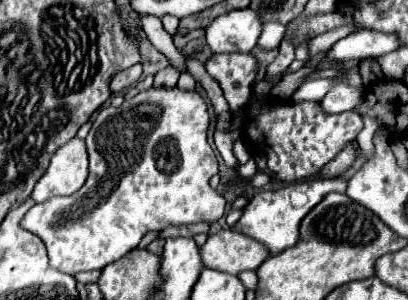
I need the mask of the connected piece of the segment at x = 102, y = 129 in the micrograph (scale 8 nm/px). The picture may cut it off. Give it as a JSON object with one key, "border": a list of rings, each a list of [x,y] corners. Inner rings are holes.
{"border":[[[152,86],[134,98],[124,100],[118,108],[100,108],[86,136],[90,174],[80,192],[34,204],[20,220],[20,226],[44,242],[52,268],[76,274],[84,270],[100,270],[106,264],[116,262],[136,248],[148,230],[164,230],[172,224],[178,226],[202,220],[216,222],[224,214],[226,200],[208,184],[208,180],[218,172],[216,154],[208,144],[208,128],[210,114],[202,96],[180,88]]]}

